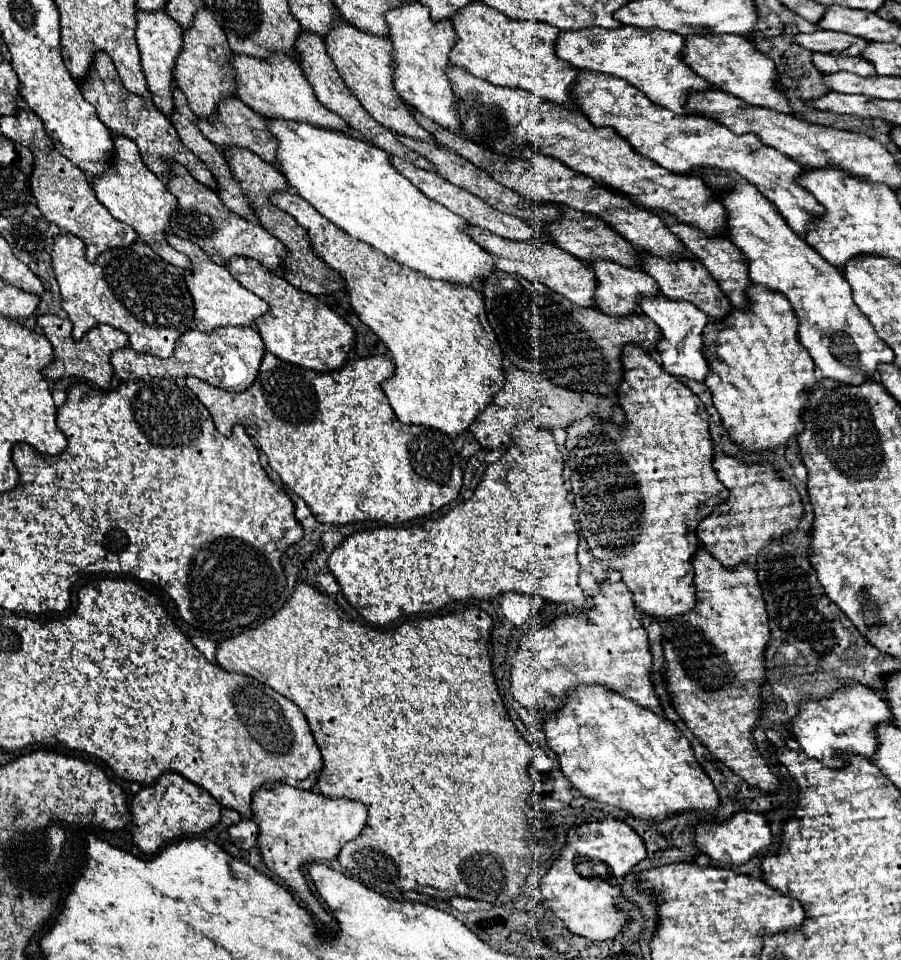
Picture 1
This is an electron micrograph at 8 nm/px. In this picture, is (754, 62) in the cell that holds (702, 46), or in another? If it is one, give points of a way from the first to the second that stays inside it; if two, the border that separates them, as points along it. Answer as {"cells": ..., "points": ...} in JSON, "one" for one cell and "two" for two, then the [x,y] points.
{"cells":"one","points":[[711,47],[716,54],[727,57],[735,65]]}

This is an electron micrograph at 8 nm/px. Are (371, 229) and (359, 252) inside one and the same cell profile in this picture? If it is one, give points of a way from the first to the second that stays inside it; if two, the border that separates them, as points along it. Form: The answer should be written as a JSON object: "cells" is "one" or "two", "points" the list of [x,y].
{"cells":"two","points":[[331,221],[336,227],[348,233],[350,237],[371,245],[374,249],[399,263]]}

